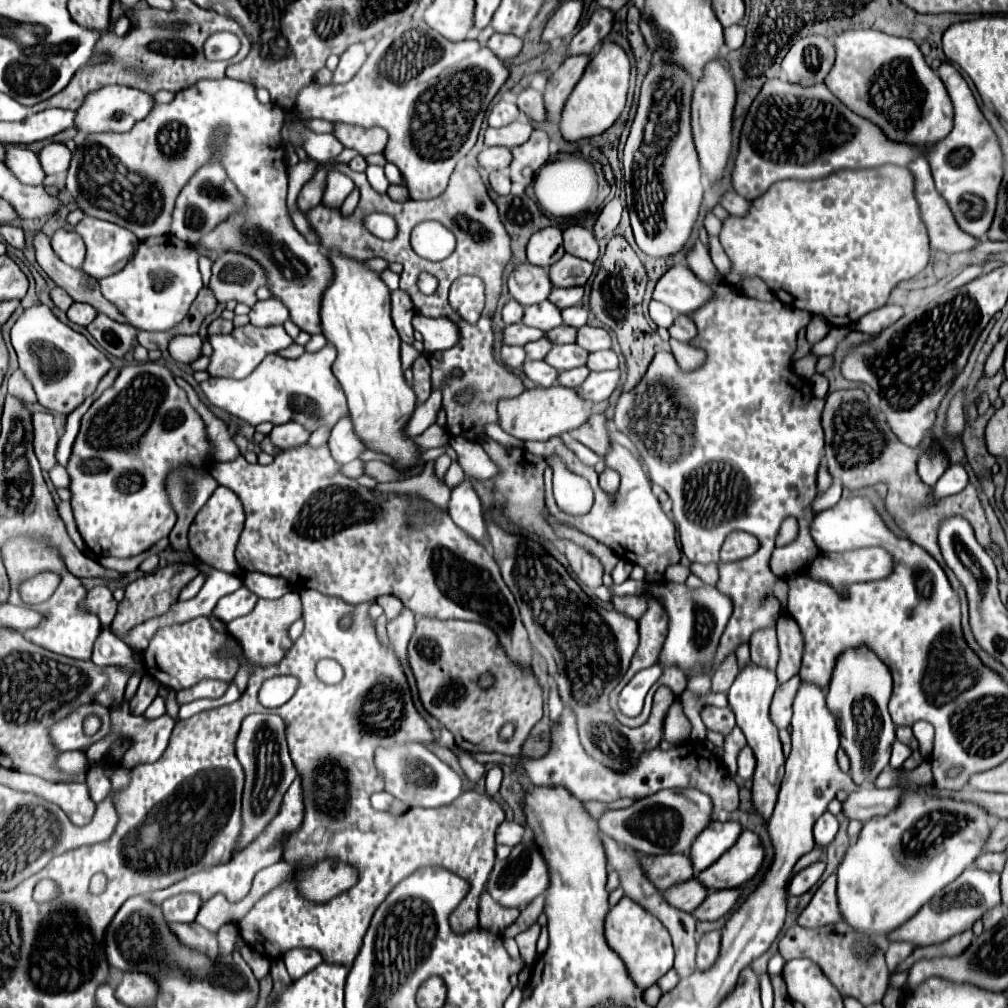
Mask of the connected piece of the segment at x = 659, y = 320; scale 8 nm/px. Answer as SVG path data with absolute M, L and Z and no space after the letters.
M650 301L650 305L648 305L648 309L650 309L650 319L658 325L658 327L670 327L672 325L672 321L676 319L676 313L668 307L668 305L664 305L664 303L660 303L660 301Z

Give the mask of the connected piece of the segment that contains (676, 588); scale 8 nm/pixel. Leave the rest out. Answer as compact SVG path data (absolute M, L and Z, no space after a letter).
M648 583L646 587L660 595L662 605L670 615L668 637L662 649L660 663L672 663L680 667L688 675L688 689L696 695L704 695L710 689L710 675L704 671L712 663L714 653L718 649L718 641L732 615L732 601L710 585L690 589L680 583Z

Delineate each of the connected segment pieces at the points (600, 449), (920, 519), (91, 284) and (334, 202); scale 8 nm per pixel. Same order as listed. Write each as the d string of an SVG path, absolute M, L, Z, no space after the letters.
M592 415L592 419L588 419L584 427L570 431L570 435L588 449L592 449L596 455L606 455L610 447L610 437L604 423L606 423L604 415Z
M840 389L832 391L826 397L826 407L822 413L822 429L826 435L826 465L832 477L840 479L844 487L850 491L864 489L868 485L874 485L878 481L884 481L890 485L888 497L886 497L886 511L892 515L894 523L908 535L910 541L924 547L948 575L948 581L954 591L960 589L960 581L956 581L956 575L942 559L940 547L938 547L938 527L944 519L952 515L962 515L968 519L968 523L974 527L976 539L982 547L990 547L998 551L998 545L990 539L990 527L984 517L984 509L980 505L976 487L968 483L966 489L962 489L956 495L950 495L938 503L930 499L930 487L922 483L922 479L916 473L920 447L908 447L896 439L896 435L886 425L886 419L880 411L870 409L868 395L862 389Z
M38 233L34 239L34 249L36 249L36 259L38 265L48 273L48 277L62 287L74 301L84 301L88 305L92 305L96 311L108 315L110 319L118 321L118 323L128 323L124 319L124 315L108 301L104 299L104 295L100 293L100 285L96 279L88 277L84 271L80 269L72 269L68 265L64 265L56 253L50 247L50 239L44 233Z
M336 169L328 171L326 187L324 187L324 195L322 195L324 207L340 207L354 187L356 185L348 175L344 175L344 173L336 171Z

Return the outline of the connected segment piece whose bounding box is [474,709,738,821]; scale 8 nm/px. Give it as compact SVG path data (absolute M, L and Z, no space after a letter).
M566 709L562 719L552 727L552 733L554 733L552 751L544 759L538 759L538 761L522 761L520 757L506 757L499 753L476 753L474 757L482 764L506 764L514 765L514 767L520 765L524 767L532 783L564 785L580 801L610 803L622 797L630 797L630 799L648 797L660 789L692 789L694 787L712 799L712 821L718 821L722 813L732 813L738 809L738 785L734 777L724 767L722 759L714 751L706 749L702 741L686 739L684 743L674 745L668 751L656 747L656 751L646 751L640 757L640 763L632 767L632 771L612 771L610 767L604 767L604 763L596 763L596 759L586 755L586 751L582 749L578 741L576 717L570 709Z

